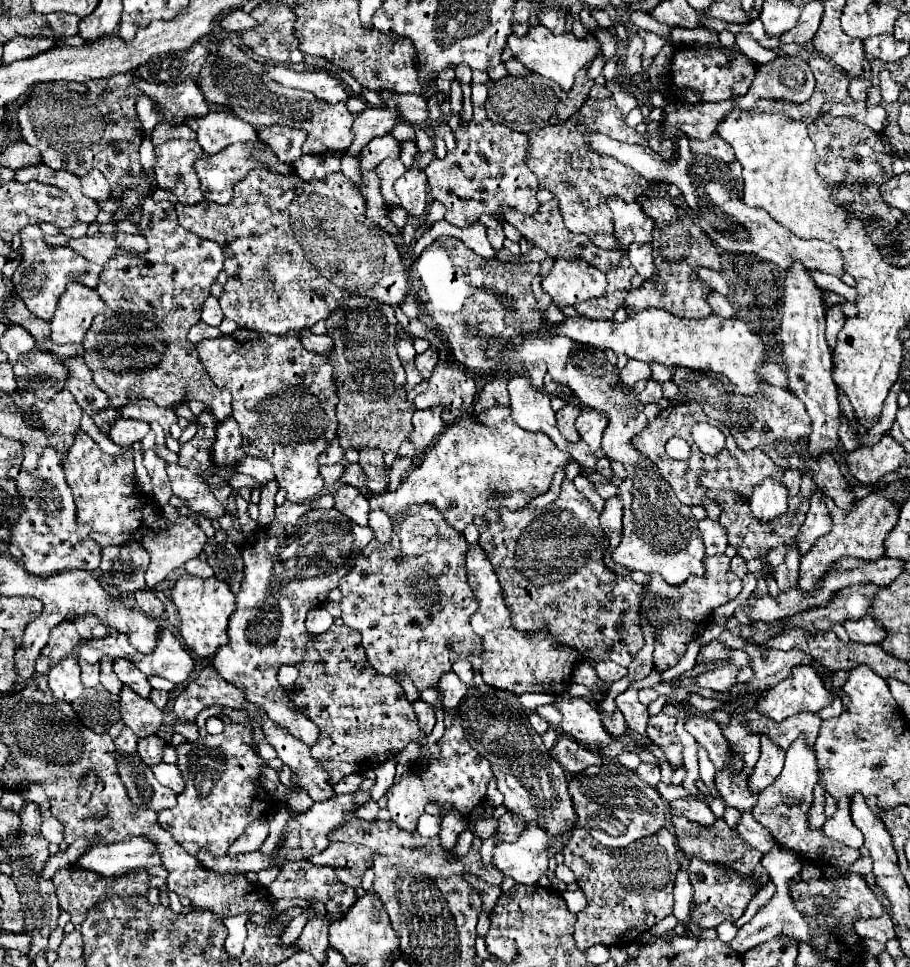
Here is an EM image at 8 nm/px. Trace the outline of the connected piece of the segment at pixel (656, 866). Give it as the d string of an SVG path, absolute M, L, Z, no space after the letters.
M576 827L572 841L562 849L566 867L576 875L580 891L588 899L588 907L578 913L574 925L574 939L582 951L592 945L614 945L632 943L652 929L660 919L672 915L672 887L674 877L680 869L680 855L674 835L668 829L638 839L624 849L606 849L598 845L594 837L582 827Z

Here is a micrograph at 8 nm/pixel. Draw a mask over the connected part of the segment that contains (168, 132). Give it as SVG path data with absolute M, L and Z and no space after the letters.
M160 121L150 133L154 145L162 145L170 139L196 139L196 133L188 125L170 125L170 121Z

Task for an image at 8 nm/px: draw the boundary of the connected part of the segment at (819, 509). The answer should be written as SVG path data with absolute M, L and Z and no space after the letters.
M816 489L810 499L810 511L806 513L802 529L796 537L800 553L806 553L816 543L816 539L826 535L832 527L832 517L830 517L826 503L822 499L824 499L824 493L820 489Z

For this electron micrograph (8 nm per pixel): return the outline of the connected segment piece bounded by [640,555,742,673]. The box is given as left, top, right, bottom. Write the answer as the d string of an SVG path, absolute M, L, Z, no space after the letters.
M726 555L706 557L704 565L706 565L706 573L702 577L688 577L682 585L668 585L656 573L650 573L650 581L644 585L640 615L646 617L646 621L650 621L650 625L658 629L654 641L654 669L658 673L676 665L686 653L688 645L694 639L698 639L704 633L704 629L710 625L712 611L728 603L742 591L742 581L728 569L730 557Z

